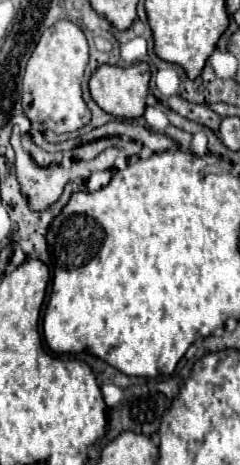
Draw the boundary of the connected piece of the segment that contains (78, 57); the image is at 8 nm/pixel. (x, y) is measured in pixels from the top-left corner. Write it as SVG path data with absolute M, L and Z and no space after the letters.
M58 21L48 27L26 65L22 109L32 123L42 123L54 133L72 133L90 123L90 109L82 97L82 77L88 65L88 41L72 21Z

